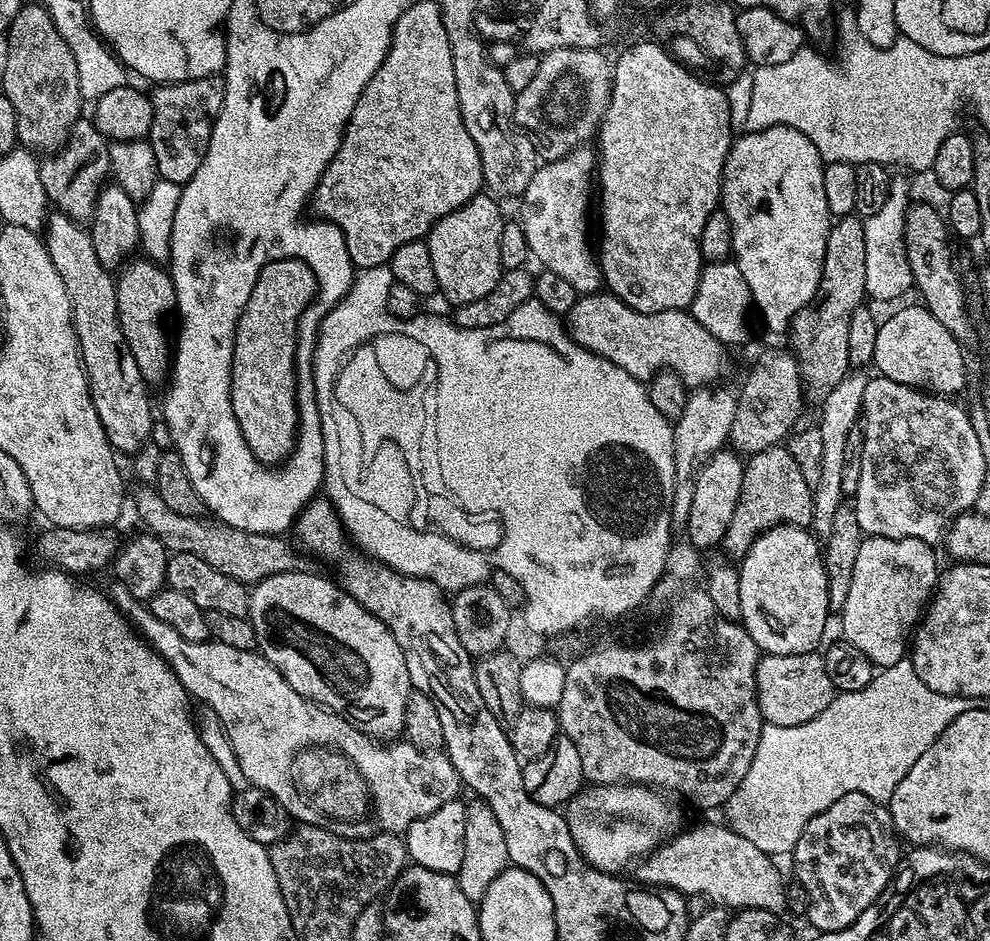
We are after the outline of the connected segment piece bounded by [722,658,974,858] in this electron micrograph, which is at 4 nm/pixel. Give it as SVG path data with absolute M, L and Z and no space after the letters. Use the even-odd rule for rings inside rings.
M905 658L894 666L881 668L873 675L870 686L853 692L836 692L830 706L826 706L822 714L810 718L810 722L802 722L802 726L764 724L750 770L746 770L746 778L742 778L738 790L730 794L722 809L723 819L727 827L754 842L754 846L766 855L787 857L796 849L806 822L810 822L814 814L822 814L830 802L838 802L842 794L861 792L866 798L888 801L894 790L898 790L898 782L906 778L906 770L926 754L938 734L942 734L958 714L973 706L973 701L963 696L947 696L930 690L930 686L918 678L911 659Z

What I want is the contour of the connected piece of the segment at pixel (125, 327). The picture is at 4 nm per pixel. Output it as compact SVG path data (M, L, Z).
M147 258L136 259L129 259L115 277L118 326L122 330L122 338L126 338L126 346L130 346L130 354L134 354L134 362L138 362L138 370L142 370L145 384L155 386L161 383L160 385L163 385L169 379L170 361L174 355L170 347L170 332L168 336L168 315L176 312L176 291L171 275L163 267Z

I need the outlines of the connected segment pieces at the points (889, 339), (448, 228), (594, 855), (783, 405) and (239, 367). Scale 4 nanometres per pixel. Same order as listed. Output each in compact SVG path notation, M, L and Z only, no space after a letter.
M916 304L900 308L893 316L879 321L872 364L879 375L899 384L945 398L955 397L955 392L962 391L968 380L968 368L964 365L965 349L956 341L954 334L950 334L934 314L930 314L928 308Z
M481 194L470 198L458 210L446 214L428 231L426 243L430 250L430 262L434 262L434 278L439 295L445 296L452 306L478 302L478 298L486 298L494 286L498 286L498 278L502 271L500 259L498 258L498 242L502 238L502 226L506 222L506 216L500 213L497 201L491 195Z
M598 784L577 792L566 805L566 823L580 857L600 872L620 874L628 863L631 865L651 856L669 834L681 827L680 812L667 799L671 800L657 789L642 784Z
M768 348L753 362L744 385L738 388L734 426L730 426L728 444L745 457L783 445L797 427L796 419L804 407L804 385L800 382L795 355L788 350Z
M298 258L275 260L265 266L254 282L254 290L250 290L250 298L242 310L236 323L234 346L232 347L232 377L230 378L230 402L234 410L234 418L238 422L238 430L242 430L242 438L246 438L246 446L254 454L254 458L261 464L279 466L292 455L300 441L300 432L304 432L304 416L300 416L300 348L304 348L304 316L308 316L308 308L316 308L320 304L320 272L315 272L310 262Z

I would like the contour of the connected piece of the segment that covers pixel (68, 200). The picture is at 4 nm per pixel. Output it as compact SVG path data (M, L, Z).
M81 118L70 130L63 148L40 160L42 186L48 195L49 205L55 211L64 212L72 220L91 221L100 189L112 170L108 146L109 141L96 129L95 123L91 119Z

